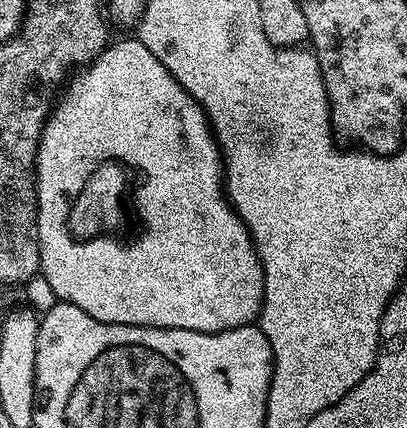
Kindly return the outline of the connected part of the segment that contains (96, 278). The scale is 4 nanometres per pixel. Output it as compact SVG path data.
M138 40L114 42L101 50L91 65L83 71L84 79L81 80L76 95L72 99L62 99L57 106L55 103L54 109L47 119L44 133L40 136L40 145L36 148L36 238L40 242L40 274L46 280L50 280L50 288L54 288L59 301L69 302L82 308L82 312L94 316L94 320L113 322L123 326L162 326L165 330L193 330L207 334L217 334L223 330L253 325L259 319L260 305L264 302L264 269L256 254L256 243L252 241L252 233L245 228L244 222L237 216L235 210L232 209L232 203L226 197L226 191L222 185L222 151L217 143L212 124L202 107L180 87L178 80L174 80L174 76L158 60L158 56L154 56L154 52L150 52L150 48L146 48Z

